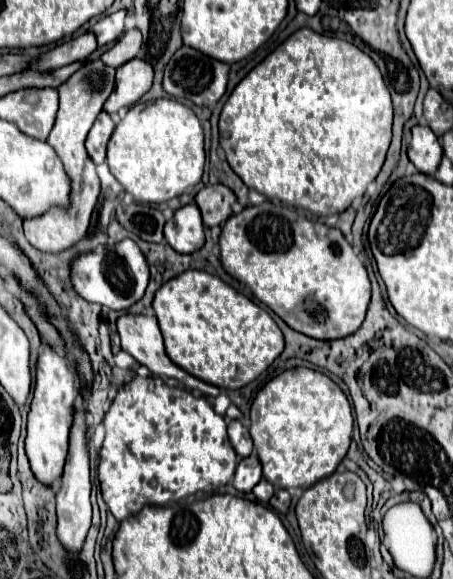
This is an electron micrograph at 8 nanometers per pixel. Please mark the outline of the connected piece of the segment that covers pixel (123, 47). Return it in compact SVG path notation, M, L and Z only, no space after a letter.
M131 28L131 30L125 32L125 36L121 40L117 40L109 50L105 50L101 54L101 60L107 66L119 68L125 62L129 62L131 58L135 58L139 48L141 48L141 32L137 28Z

